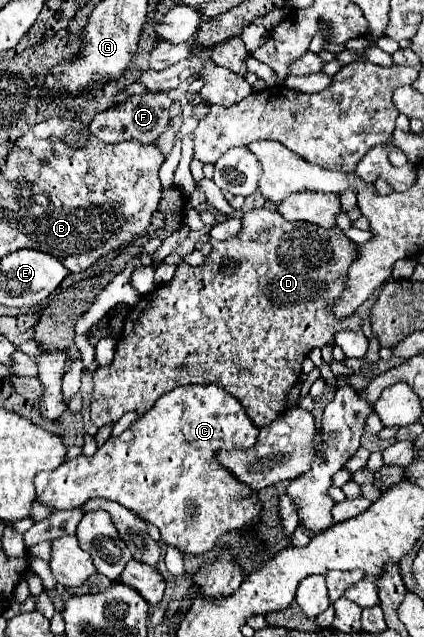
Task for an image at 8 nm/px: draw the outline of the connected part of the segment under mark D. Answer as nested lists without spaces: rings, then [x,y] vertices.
[[[252,209],[246,211],[242,215],[242,229],[236,237],[226,239],[226,241],[216,241],[212,237],[208,237],[208,243],[212,245],[212,253],[206,257],[206,263],[202,267],[188,267],[186,263],[180,263],[176,267],[174,279],[158,285],[154,291],[150,291],[148,295],[144,295],[128,313],[128,317],[124,319],[124,329],[122,329],[122,337],[116,345],[116,353],[114,353],[114,361],[106,367],[98,367],[94,371],[94,395],[92,395],[92,405],[90,405],[90,415],[92,415],[92,423],[96,427],[102,427],[106,423],[116,423],[126,411],[138,411],[140,415],[148,413],[156,399],[162,397],[164,393],[182,387],[182,385],[218,385],[222,389],[226,389],[230,395],[234,395],[246,409],[248,417],[254,421],[254,425],[264,427],[268,423],[272,423],[282,411],[284,411],[284,393],[292,389],[292,385],[296,385],[300,373],[302,373],[302,361],[304,357],[314,349],[314,347],[324,347],[324,345],[334,345],[334,335],[338,331],[360,331],[362,329],[362,319],[352,313],[350,317],[344,319],[336,319],[332,309],[338,301],[338,297],[342,295],[342,291],[346,289],[346,273],[354,261],[354,253],[358,253],[358,243],[354,243],[352,239],[348,239],[342,229],[332,227],[332,229],[320,229],[318,225],[310,225],[310,223],[302,223],[302,221],[286,221],[282,219],[282,215],[274,209]]]

